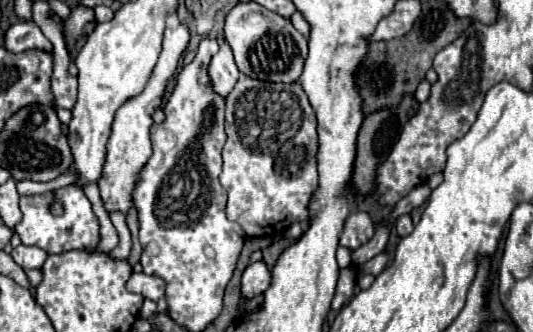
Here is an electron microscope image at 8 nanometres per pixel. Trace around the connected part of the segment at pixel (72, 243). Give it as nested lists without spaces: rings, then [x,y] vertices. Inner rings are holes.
[[[66,186],[62,190],[62,204],[64,204],[62,216],[50,214],[50,210],[46,208],[46,196],[50,196],[50,192],[40,194],[40,196],[22,196],[20,198],[20,210],[22,210],[24,218],[16,226],[16,232],[22,238],[22,244],[38,246],[48,254],[58,254],[58,252],[66,252],[66,250],[78,250],[78,248],[94,248],[100,240],[98,220],[92,212],[88,198],[84,196],[84,190],[70,188],[70,186]]]

